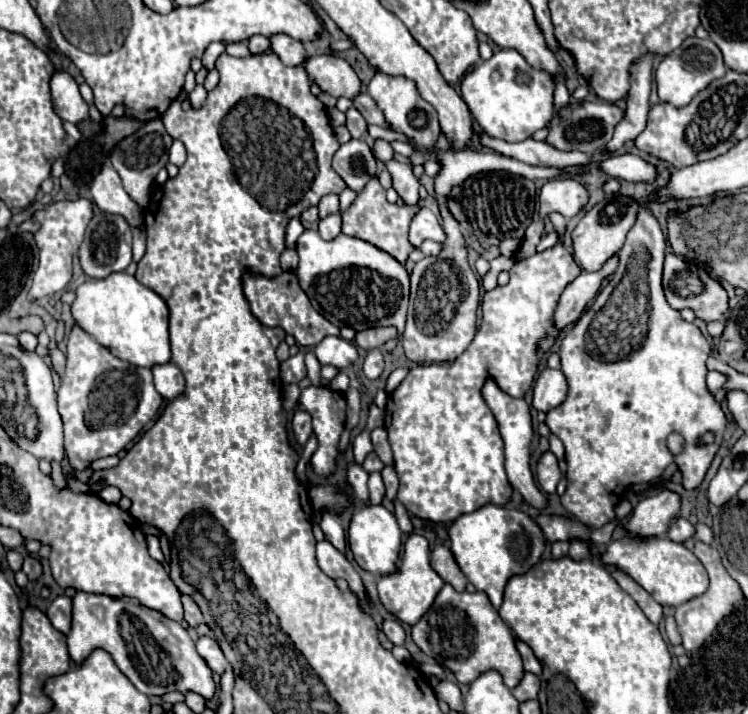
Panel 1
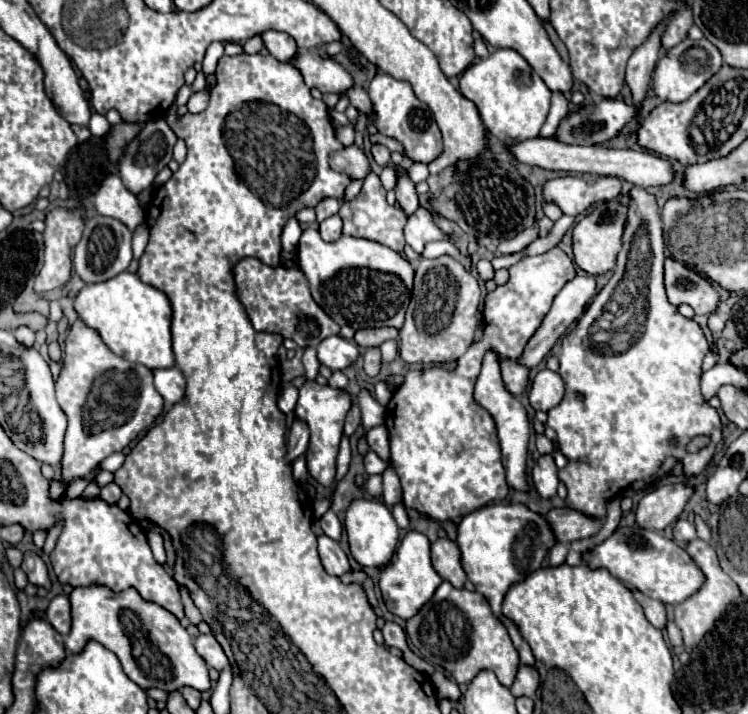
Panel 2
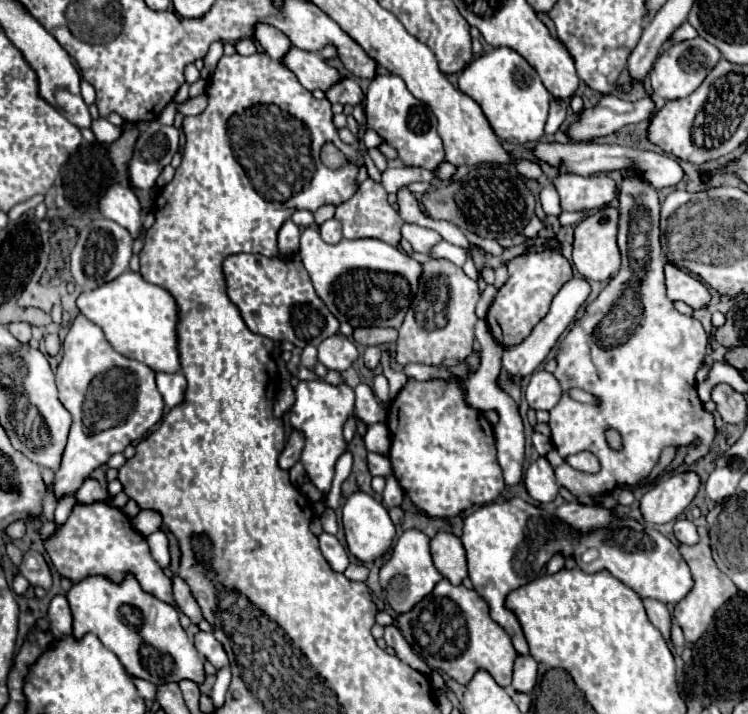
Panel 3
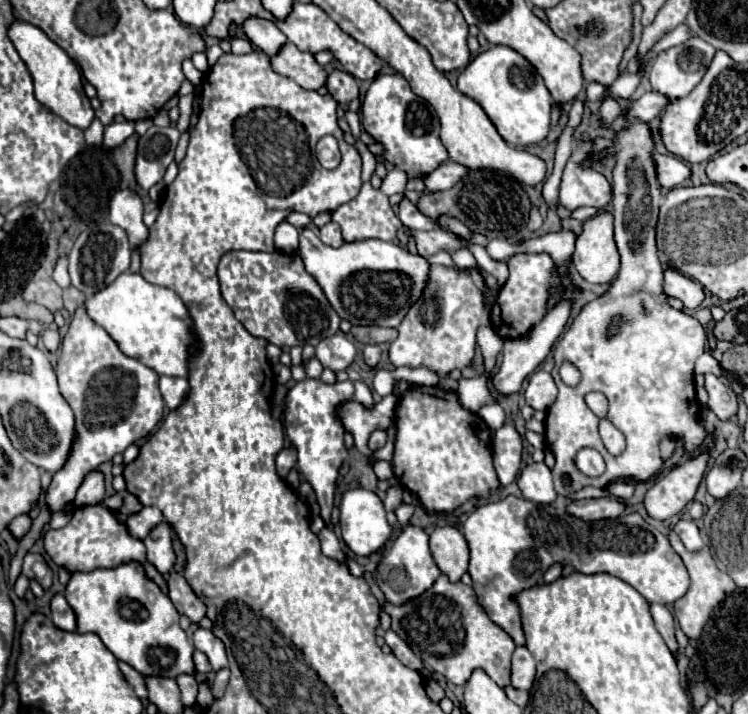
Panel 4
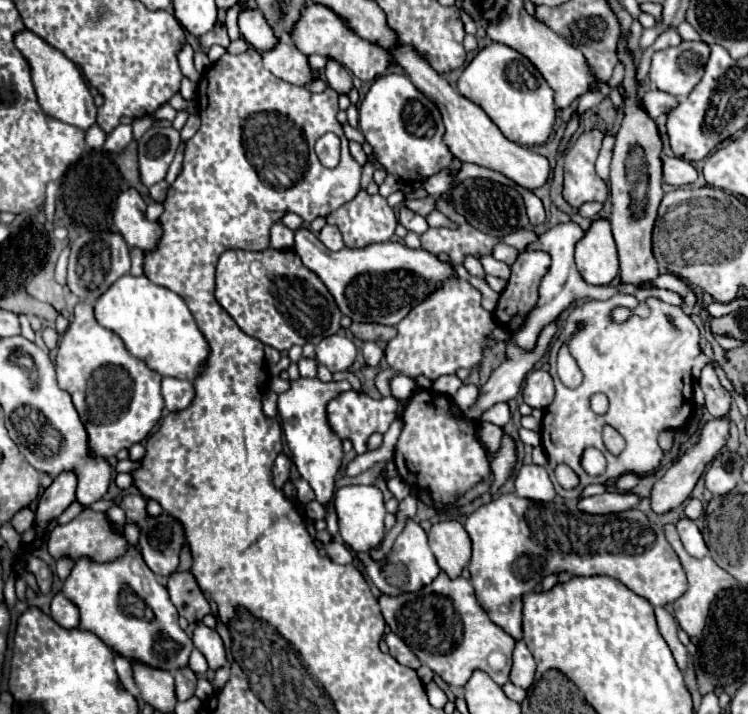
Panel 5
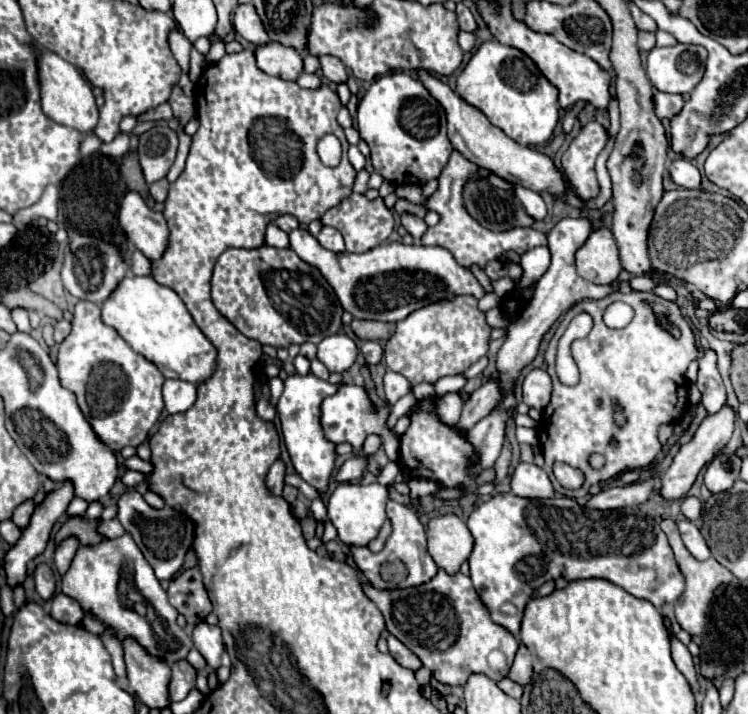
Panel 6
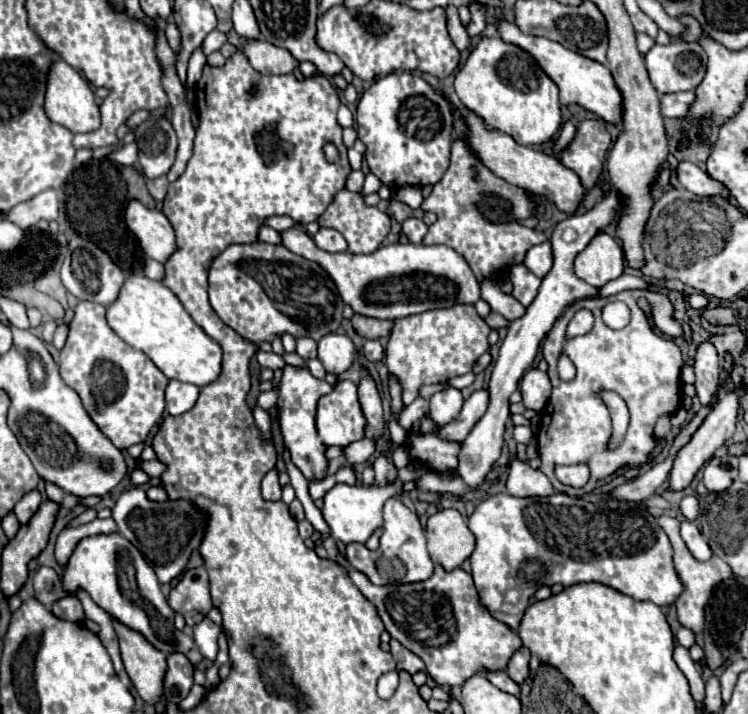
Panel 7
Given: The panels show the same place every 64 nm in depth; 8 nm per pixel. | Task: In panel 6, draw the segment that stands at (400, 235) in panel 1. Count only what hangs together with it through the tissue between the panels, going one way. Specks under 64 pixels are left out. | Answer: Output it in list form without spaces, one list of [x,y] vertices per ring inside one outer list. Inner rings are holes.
[[[352,194],[340,206],[330,208],[322,216],[322,224],[334,226],[336,230],[340,230],[340,234],[344,236],[348,252],[366,252],[366,250],[388,240],[388,236],[394,230],[394,214],[390,208],[386,208],[382,198],[368,200],[364,194]]]

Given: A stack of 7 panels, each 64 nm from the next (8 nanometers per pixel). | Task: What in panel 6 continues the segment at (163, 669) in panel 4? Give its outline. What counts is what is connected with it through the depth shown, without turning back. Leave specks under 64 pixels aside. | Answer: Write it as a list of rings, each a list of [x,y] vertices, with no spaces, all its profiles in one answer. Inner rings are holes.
[[[124,534],[100,542],[98,546],[80,546],[70,570],[62,576],[62,592],[80,602],[84,610],[82,626],[92,634],[114,628],[118,640],[132,638],[142,644],[150,656],[156,656],[166,664],[184,660],[192,650],[190,636],[176,624],[176,608],[168,602],[166,592],[132,536]]]

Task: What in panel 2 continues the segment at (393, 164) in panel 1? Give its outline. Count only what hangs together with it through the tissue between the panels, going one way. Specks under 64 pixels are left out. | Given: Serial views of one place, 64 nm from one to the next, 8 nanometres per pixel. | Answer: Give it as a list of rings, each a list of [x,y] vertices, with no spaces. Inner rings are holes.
[[[394,166],[394,168],[398,172],[398,182],[396,182],[396,188],[394,188],[396,190],[396,200],[400,202],[402,210],[410,216],[419,206],[418,194],[415,193],[416,184],[408,178],[408,174],[402,166]]]

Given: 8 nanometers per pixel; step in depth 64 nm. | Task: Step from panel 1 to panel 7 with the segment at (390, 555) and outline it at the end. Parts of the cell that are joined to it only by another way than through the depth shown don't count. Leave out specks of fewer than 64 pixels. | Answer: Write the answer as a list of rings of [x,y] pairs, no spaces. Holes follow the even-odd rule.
[[[336,484],[332,490],[326,492],[324,496],[324,508],[322,508],[322,516],[328,522],[332,536],[344,544],[350,542],[366,542],[376,528],[382,526],[382,508],[384,502],[392,498],[392,488],[386,484],[386,488],[378,488],[378,486],[348,486],[348,484]]]

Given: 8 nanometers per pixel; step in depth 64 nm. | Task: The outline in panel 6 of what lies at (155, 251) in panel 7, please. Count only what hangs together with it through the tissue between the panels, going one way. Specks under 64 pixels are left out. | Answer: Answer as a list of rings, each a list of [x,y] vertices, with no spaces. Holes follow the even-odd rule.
[[[128,192],[118,210],[118,224],[128,242],[132,242],[146,258],[158,260],[168,244],[168,226],[160,212],[146,206],[138,192]]]

